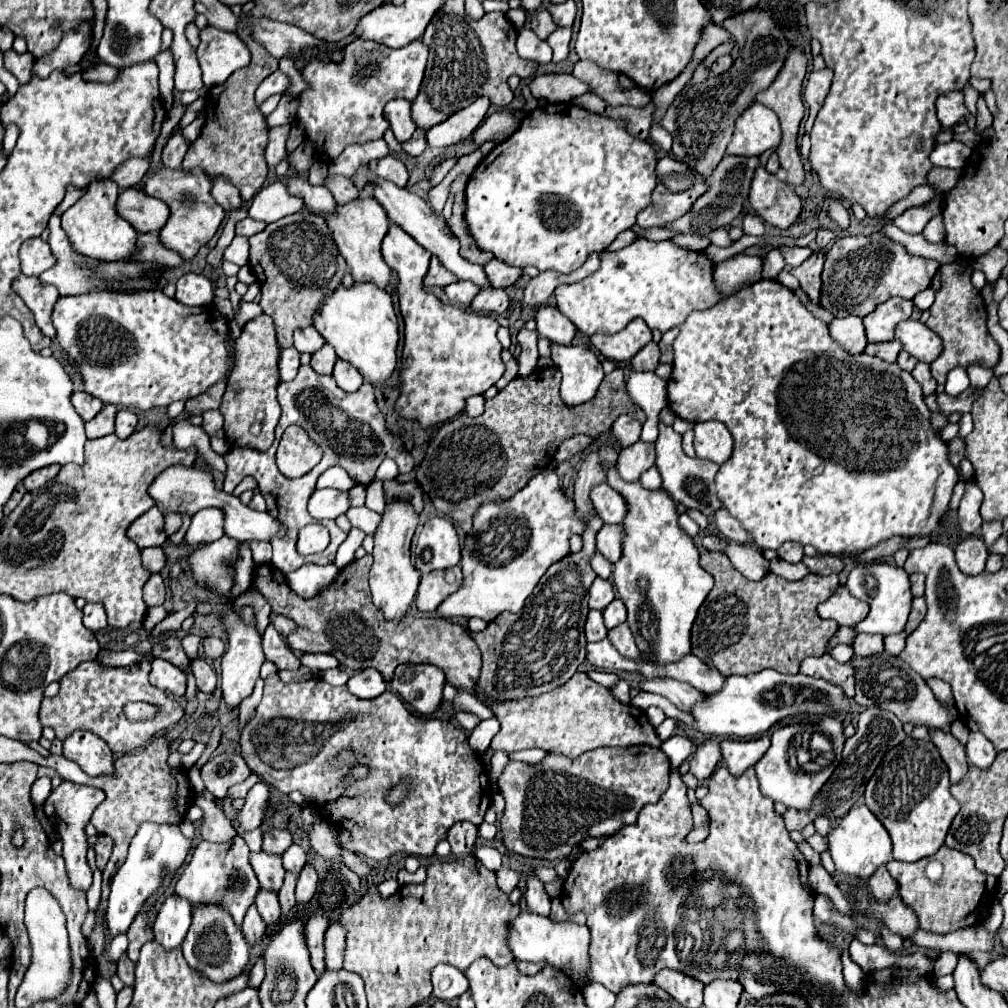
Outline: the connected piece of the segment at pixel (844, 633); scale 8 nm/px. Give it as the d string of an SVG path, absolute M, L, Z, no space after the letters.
M838 627L838 631L834 633L834 637L828 643L828 653L836 647L836 645L850 645L852 647L852 639L856 639L856 635L852 633L852 627Z

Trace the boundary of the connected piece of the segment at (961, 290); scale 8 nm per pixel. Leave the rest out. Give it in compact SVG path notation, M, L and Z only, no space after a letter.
M960 261L948 263L940 267L940 289L936 289L936 301L930 307L930 317L926 327L940 335L944 351L942 355L930 363L932 377L942 385L946 375L954 367L968 367L968 365L982 365L982 367L996 367L1000 361L1000 347L992 339L986 329L986 309L980 291L970 283L972 267L962 267Z

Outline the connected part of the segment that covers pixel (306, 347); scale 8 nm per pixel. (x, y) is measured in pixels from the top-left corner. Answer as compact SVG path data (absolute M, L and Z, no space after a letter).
M304 327L304 329L296 329L294 333L294 347L300 353L314 353L324 345L324 337L320 337L320 333L314 327Z

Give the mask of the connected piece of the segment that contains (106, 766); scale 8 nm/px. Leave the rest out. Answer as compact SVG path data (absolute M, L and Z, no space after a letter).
M74 731L64 739L62 755L82 767L86 775L112 775L114 759L108 745L92 731Z

